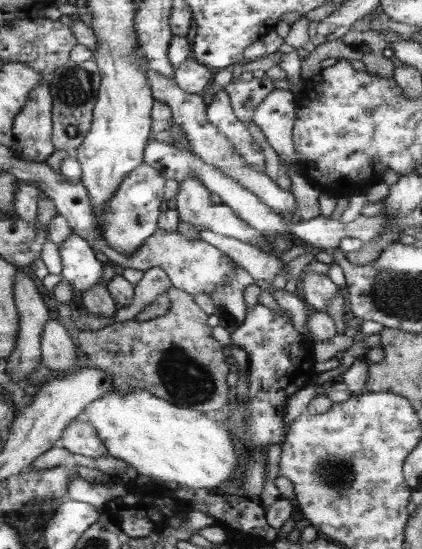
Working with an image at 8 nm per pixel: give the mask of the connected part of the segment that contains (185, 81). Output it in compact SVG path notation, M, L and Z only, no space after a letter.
M186 59L174 70L175 84L186 93L198 94L206 90L217 69L198 62L197 59Z

